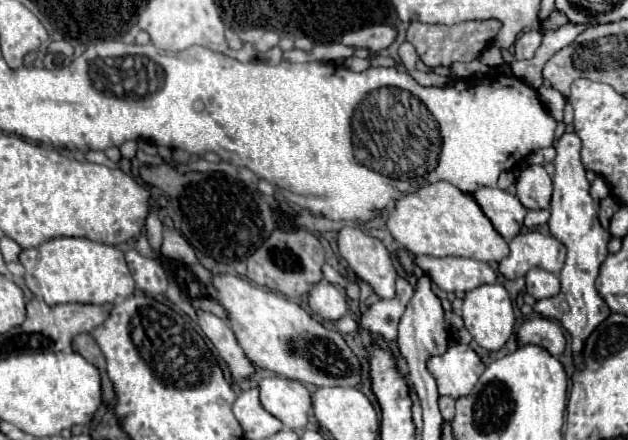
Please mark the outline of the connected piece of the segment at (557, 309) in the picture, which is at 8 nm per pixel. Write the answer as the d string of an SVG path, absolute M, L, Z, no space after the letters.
M563 133L555 147L555 175L553 175L553 199L551 199L551 217L549 217L549 231L555 239L559 239L567 247L567 259L561 269L561 291L555 297L543 299L535 303L535 311L547 319L557 319L563 329L569 331L573 337L573 359L575 365L581 369L581 351L585 339L593 333L593 329L605 321L611 311L607 303L599 297L595 289L595 279L603 259L607 257L607 243L611 239L609 233L599 223L597 211L599 201L591 197L591 183L585 177L585 167L581 163L581 139L575 133Z

